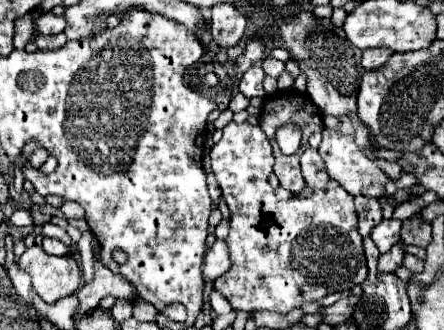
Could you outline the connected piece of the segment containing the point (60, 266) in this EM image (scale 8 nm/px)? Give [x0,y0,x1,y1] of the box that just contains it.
[18,244,82,304]

